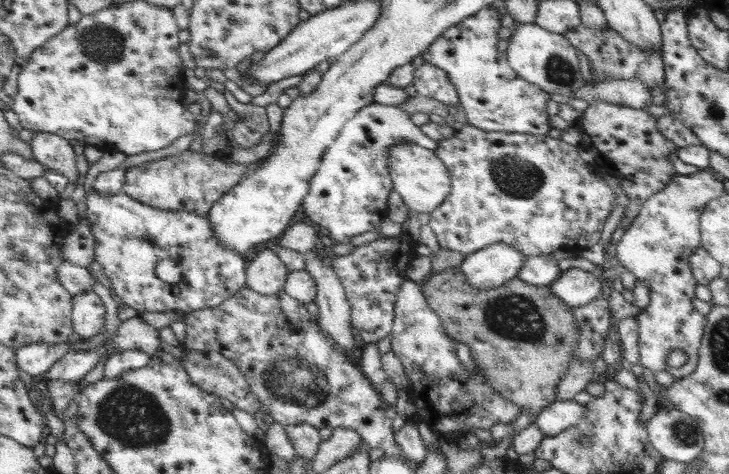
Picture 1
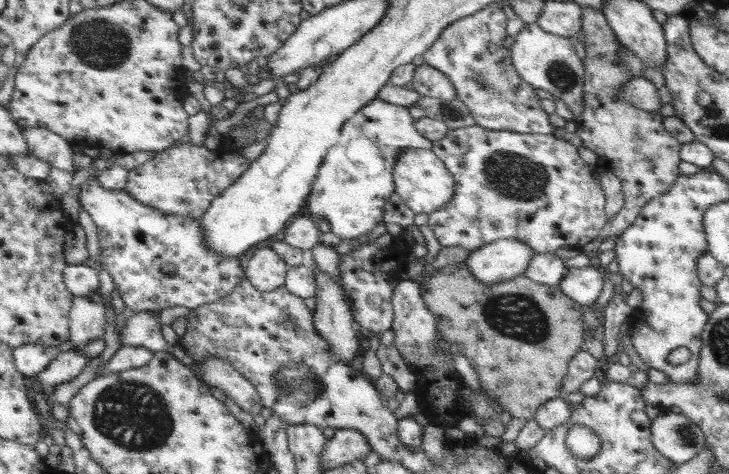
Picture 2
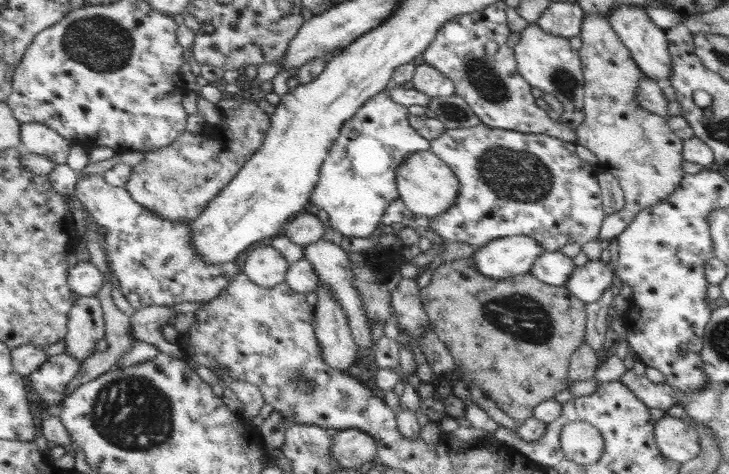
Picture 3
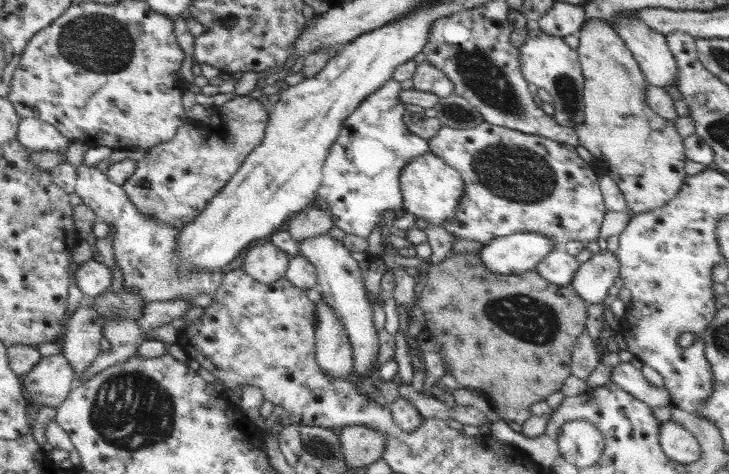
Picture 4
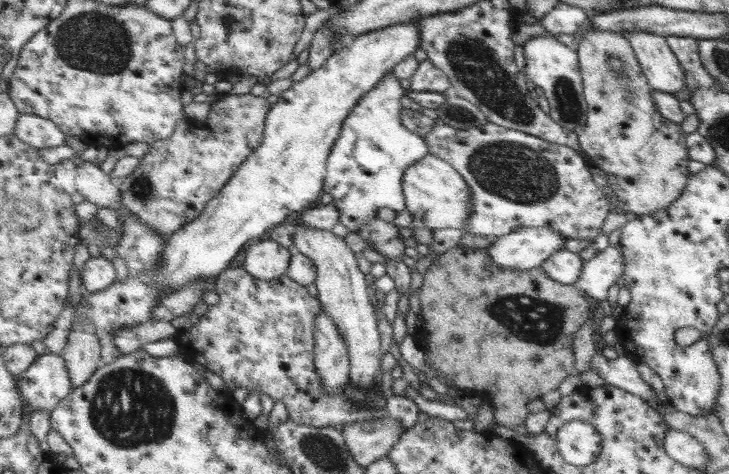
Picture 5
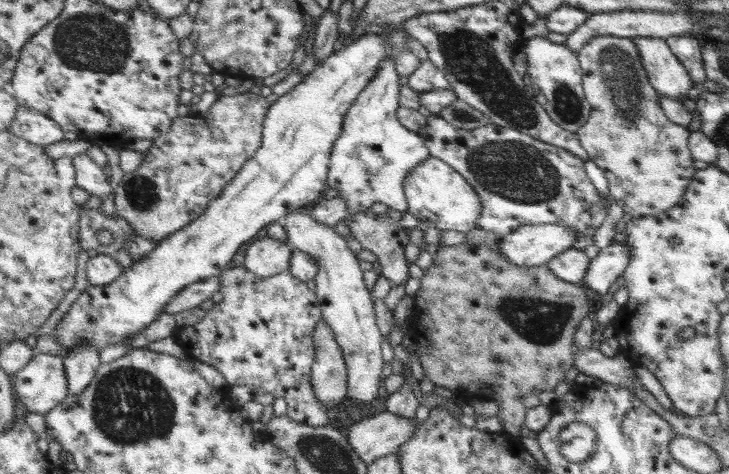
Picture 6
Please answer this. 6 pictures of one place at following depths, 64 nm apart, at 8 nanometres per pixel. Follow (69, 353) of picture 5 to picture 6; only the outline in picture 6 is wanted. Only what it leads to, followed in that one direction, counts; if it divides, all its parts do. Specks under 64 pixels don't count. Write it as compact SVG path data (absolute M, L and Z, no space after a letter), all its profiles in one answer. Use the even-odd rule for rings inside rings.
M77 348L71 352L65 360L65 370L67 370L67 382L71 396L81 396L97 378L97 372L101 370L101 354L97 350L87 350L87 348Z

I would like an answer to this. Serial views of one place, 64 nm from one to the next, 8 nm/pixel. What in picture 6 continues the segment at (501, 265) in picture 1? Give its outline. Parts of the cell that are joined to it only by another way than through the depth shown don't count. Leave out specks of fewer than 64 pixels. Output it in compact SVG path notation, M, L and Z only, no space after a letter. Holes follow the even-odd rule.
M561 224L519 226L513 234L501 236L499 248L511 264L543 266L557 254L573 248L579 234Z

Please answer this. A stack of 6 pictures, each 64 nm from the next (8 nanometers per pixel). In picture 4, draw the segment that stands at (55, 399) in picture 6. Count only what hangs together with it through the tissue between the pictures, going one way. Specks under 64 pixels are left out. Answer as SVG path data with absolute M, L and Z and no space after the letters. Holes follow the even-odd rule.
M63 354L41 358L41 362L27 376L21 376L21 382L29 402L39 408L53 410L67 402L69 394L77 386L75 370Z

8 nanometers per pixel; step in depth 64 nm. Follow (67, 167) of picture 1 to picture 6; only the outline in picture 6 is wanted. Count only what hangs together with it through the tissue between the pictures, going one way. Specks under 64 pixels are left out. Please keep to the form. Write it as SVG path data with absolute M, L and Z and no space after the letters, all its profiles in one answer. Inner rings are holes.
M19 106L17 116L9 130L11 134L27 138L29 142L41 144L45 148L63 140L63 128L59 126L59 122L31 106Z

